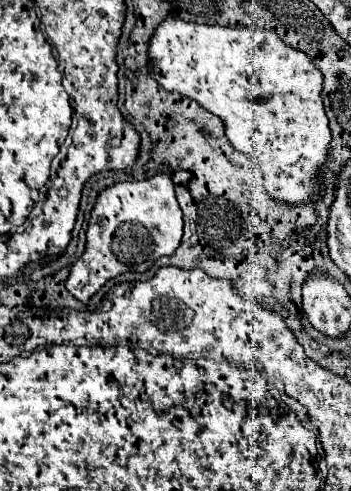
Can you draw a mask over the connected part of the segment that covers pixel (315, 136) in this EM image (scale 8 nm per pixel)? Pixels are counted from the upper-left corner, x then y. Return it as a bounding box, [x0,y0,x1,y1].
[150,17,332,205]

